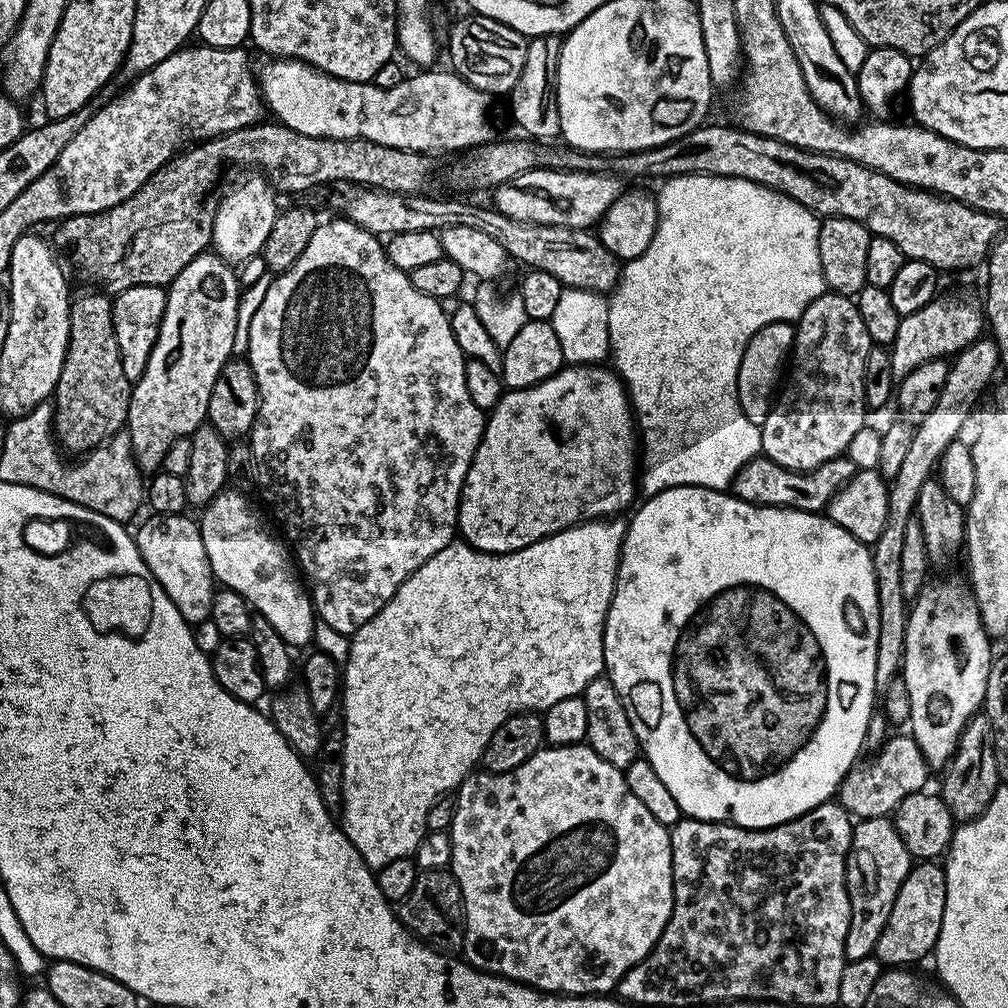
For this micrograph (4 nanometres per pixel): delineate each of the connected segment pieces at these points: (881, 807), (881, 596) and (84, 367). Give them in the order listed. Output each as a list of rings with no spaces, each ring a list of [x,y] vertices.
[[[911,734],[904,736],[889,735],[884,741],[884,747],[875,753],[876,756],[869,764],[861,763],[853,766],[844,775],[843,782],[838,789],[838,803],[853,817],[860,820],[869,820],[879,816],[891,817],[896,807],[915,792],[925,791],[930,775],[930,769],[922,750],[918,750],[916,740]]]
[[[977,338],[973,344],[956,353],[949,363],[946,386],[942,386],[938,406],[934,406],[934,410],[930,410],[930,414],[926,414],[923,420],[915,425],[902,466],[898,469],[895,480],[888,485],[890,510],[886,514],[886,526],[882,526],[878,542],[870,548],[878,586],[878,646],[874,662],[877,693],[887,692],[904,667],[906,622],[910,602],[902,594],[902,545],[906,534],[906,522],[914,518],[918,490],[922,490],[922,482],[933,479],[946,446],[950,446],[950,442],[954,442],[961,435],[964,423],[967,420],[969,423],[977,407],[976,399],[979,398],[980,391],[991,382],[992,375],[998,372],[999,368],[1000,351],[996,341],[991,338]]]
[[[100,290],[88,291],[92,292],[84,292],[72,300],[68,349],[54,393],[52,426],[55,439],[65,453],[87,454],[100,445],[107,444],[112,436],[127,425],[128,407],[132,397],[133,381],[128,380],[126,373],[122,371],[122,354],[118,354],[118,338],[114,338],[113,297]]]

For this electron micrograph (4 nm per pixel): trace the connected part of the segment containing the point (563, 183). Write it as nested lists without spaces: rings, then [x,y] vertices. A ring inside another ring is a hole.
[[[535,168],[494,190],[494,207],[511,220],[555,228],[591,229],[614,206],[626,184],[611,172],[566,172],[563,168]]]

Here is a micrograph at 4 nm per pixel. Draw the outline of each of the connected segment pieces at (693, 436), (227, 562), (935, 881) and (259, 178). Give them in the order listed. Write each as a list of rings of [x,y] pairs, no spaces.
[[[672,176],[669,180],[663,181],[659,185],[660,192],[655,193],[656,205],[658,206],[658,226],[654,230],[654,238],[650,242],[650,246],[646,246],[646,250],[638,258],[627,261],[623,265],[620,273],[620,283],[616,285],[608,300],[609,310],[609,350],[610,364],[617,376],[619,376],[624,388],[628,392],[628,402],[632,405],[636,427],[638,429],[638,444],[642,449],[642,463],[638,468],[638,488],[641,493],[653,496],[667,488],[674,486],[702,486],[703,488],[727,489],[731,485],[733,478],[738,474],[738,470],[742,470],[742,466],[746,466],[746,462],[753,460],[755,456],[761,455],[760,451],[760,425],[750,422],[750,418],[746,418],[746,414],[742,414],[740,403],[738,402],[738,366],[742,366],[742,354],[746,350],[746,346],[750,342],[750,338],[754,338],[754,334],[758,334],[758,330],[762,330],[762,326],[766,326],[770,322],[782,322],[787,320],[795,322],[799,320],[800,315],[806,310],[806,306],[810,306],[810,302],[814,302],[818,297],[823,296],[826,291],[824,283],[824,275],[822,274],[822,262],[818,258],[818,230],[820,229],[820,220],[815,212],[811,212],[806,206],[802,206],[798,202],[794,202],[794,198],[790,198],[786,194],[782,194],[773,188],[762,186],[758,182],[750,182],[746,178],[730,178],[729,176]]]
[[[240,490],[222,491],[199,513],[198,523],[202,534],[202,546],[206,546],[206,558],[212,567],[212,575],[223,587],[242,594],[242,598],[246,598],[248,607],[255,615],[266,618],[266,622],[270,622],[270,626],[274,626],[274,630],[282,634],[282,638],[288,645],[299,650],[303,644],[308,646],[313,643],[318,617],[312,606],[312,597],[294,563],[289,545],[279,535],[276,537],[268,529],[267,522],[260,520],[259,514],[252,509],[251,502],[244,496],[247,495]]]
[[[920,862],[908,871],[898,898],[894,898],[894,910],[886,918],[886,930],[878,938],[874,953],[884,966],[916,966],[923,956],[933,955],[938,934],[942,930],[942,914],[946,914],[946,874],[936,862]]]
[[[255,174],[244,180],[215,209],[212,222],[212,243],[216,255],[233,266],[240,266],[243,260],[252,260],[264,251],[266,238],[278,215],[276,208],[277,193],[263,175]]]

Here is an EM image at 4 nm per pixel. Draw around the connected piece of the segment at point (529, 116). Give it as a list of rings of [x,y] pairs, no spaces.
[[[559,35],[533,36],[529,39],[526,50],[526,66],[522,66],[522,78],[512,88],[512,116],[521,128],[525,137],[536,142],[557,139],[560,136],[560,115],[558,114],[558,98],[556,97],[556,75],[560,58]]]

